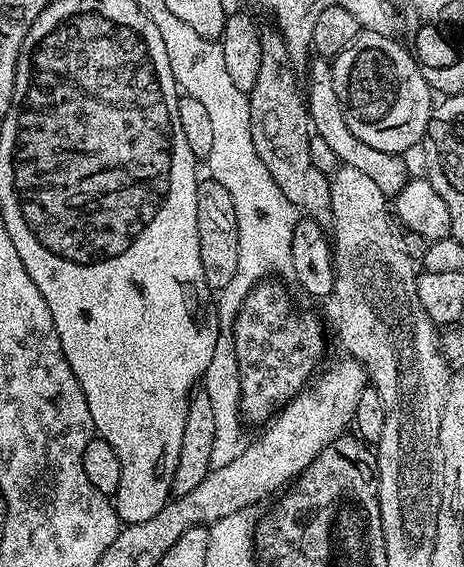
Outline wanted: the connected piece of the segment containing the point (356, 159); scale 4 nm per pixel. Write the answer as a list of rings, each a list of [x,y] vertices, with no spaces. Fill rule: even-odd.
[[[316,59],[313,62],[312,66],[310,66],[311,64],[307,66],[309,69],[306,104],[308,106],[308,120],[315,136],[321,137],[326,143],[326,147],[330,147],[330,151],[334,151],[340,165],[349,165],[358,171],[363,171],[383,191],[385,197],[395,198],[410,179],[410,173],[404,166],[405,158],[399,153],[378,151],[374,147],[370,147],[370,143],[362,143],[362,139],[358,139],[354,135],[354,131],[350,131],[350,127],[346,127],[344,112],[338,103],[338,95],[334,91],[334,75],[331,64],[324,59]]]

